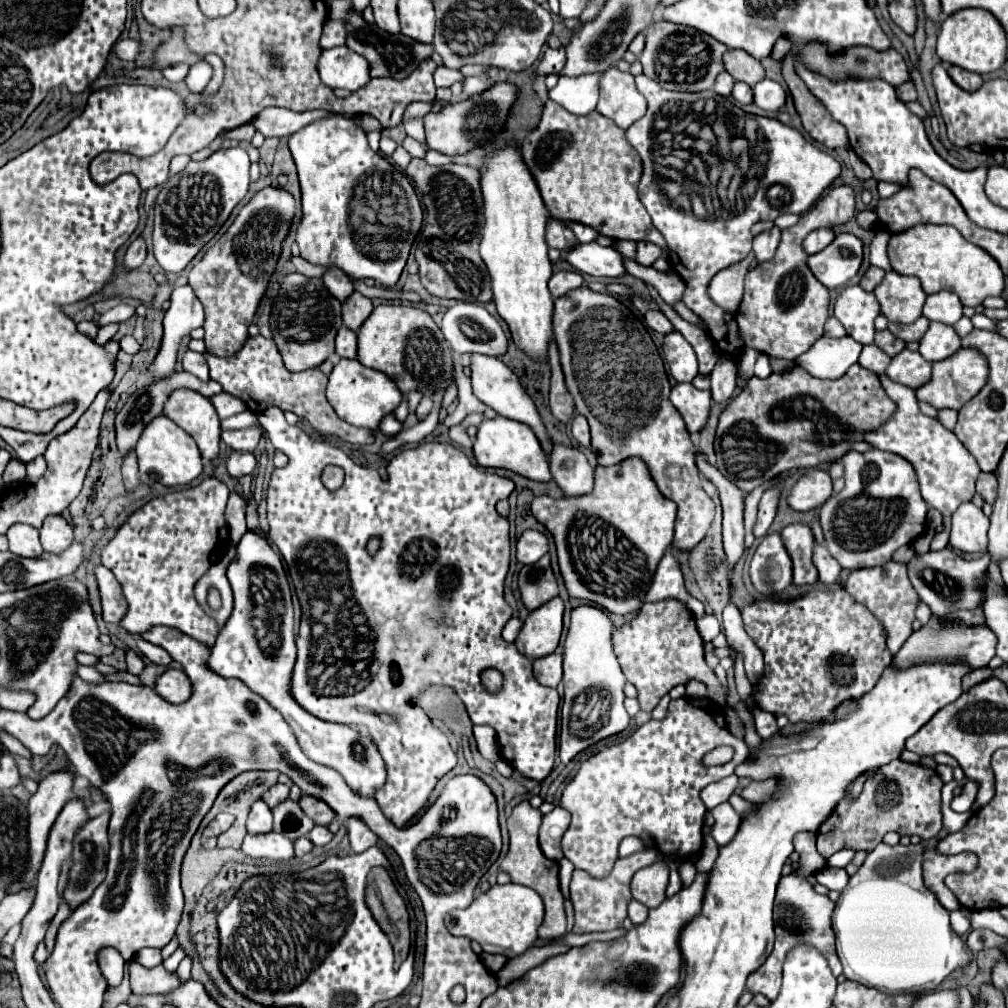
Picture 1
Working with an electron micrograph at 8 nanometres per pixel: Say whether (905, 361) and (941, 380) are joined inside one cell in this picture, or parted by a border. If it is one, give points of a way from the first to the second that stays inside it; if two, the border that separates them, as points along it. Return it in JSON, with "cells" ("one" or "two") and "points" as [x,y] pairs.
{"cells":"two","points":[[915,391],[918,391],[918,388],[920,388],[920,386],[924,386],[924,384],[927,384],[932,379],[933,363]]}

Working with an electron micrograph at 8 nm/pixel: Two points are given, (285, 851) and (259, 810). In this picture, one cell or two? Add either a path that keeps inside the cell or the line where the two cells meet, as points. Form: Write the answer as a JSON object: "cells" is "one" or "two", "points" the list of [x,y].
{"cells":"two","points":[[247,833],[250,833],[251,835],[260,835],[267,834],[273,831]]}

